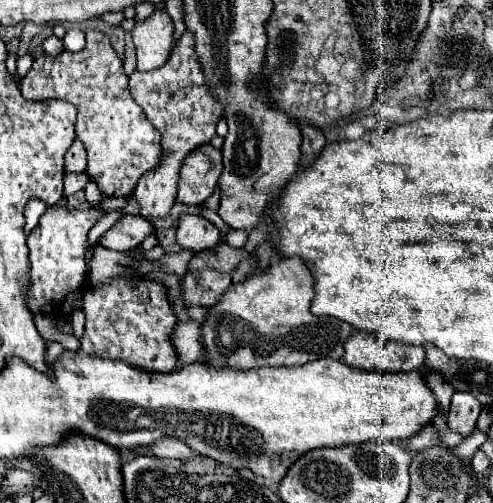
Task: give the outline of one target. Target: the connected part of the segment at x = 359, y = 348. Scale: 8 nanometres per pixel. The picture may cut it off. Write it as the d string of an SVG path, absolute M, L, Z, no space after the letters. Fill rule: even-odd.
M357 331L345 343L343 361L363 371L409 372L421 368L425 352L421 346L411 344L381 345L374 335Z

